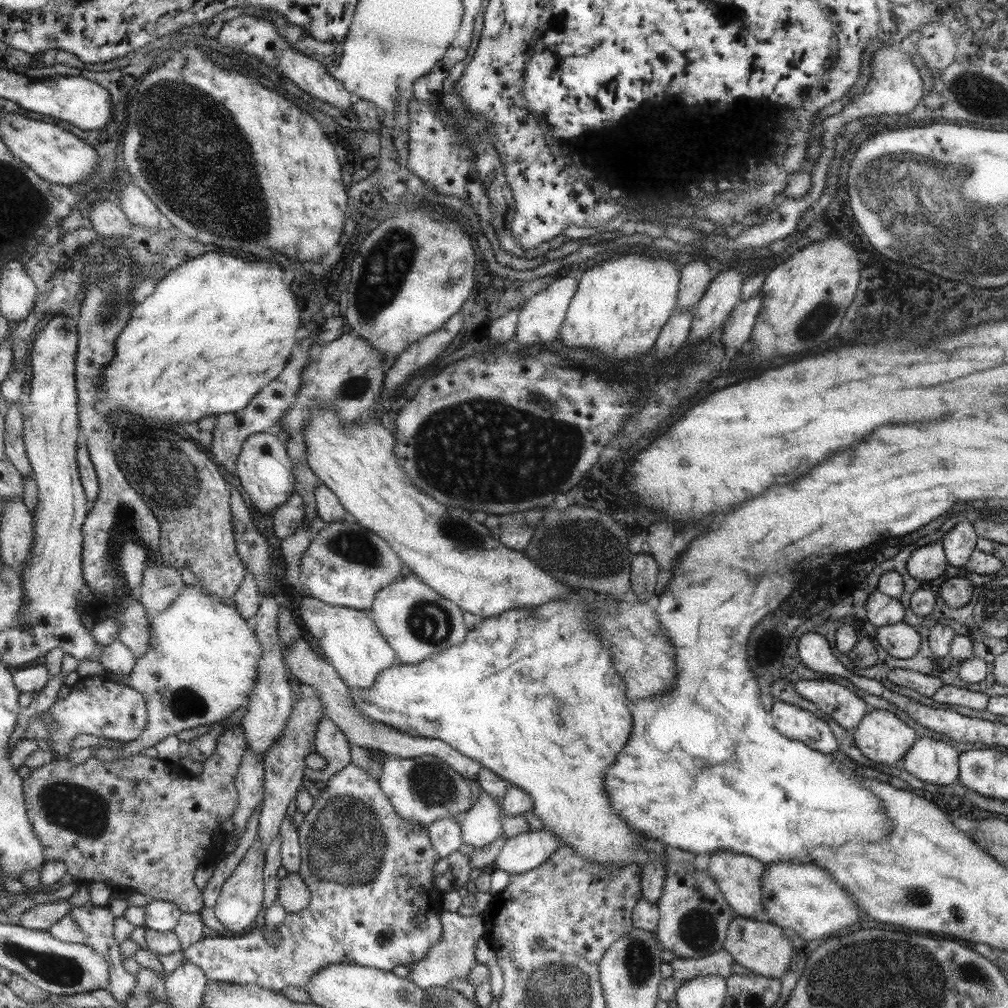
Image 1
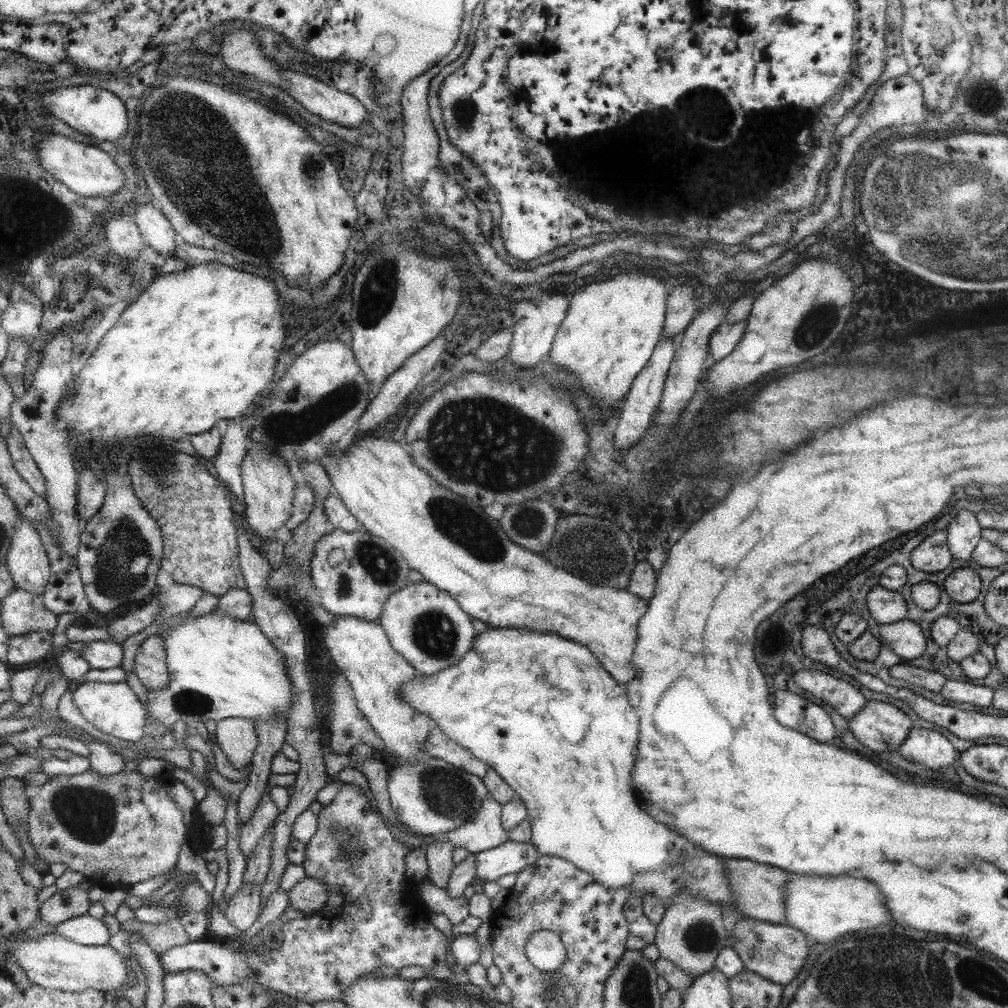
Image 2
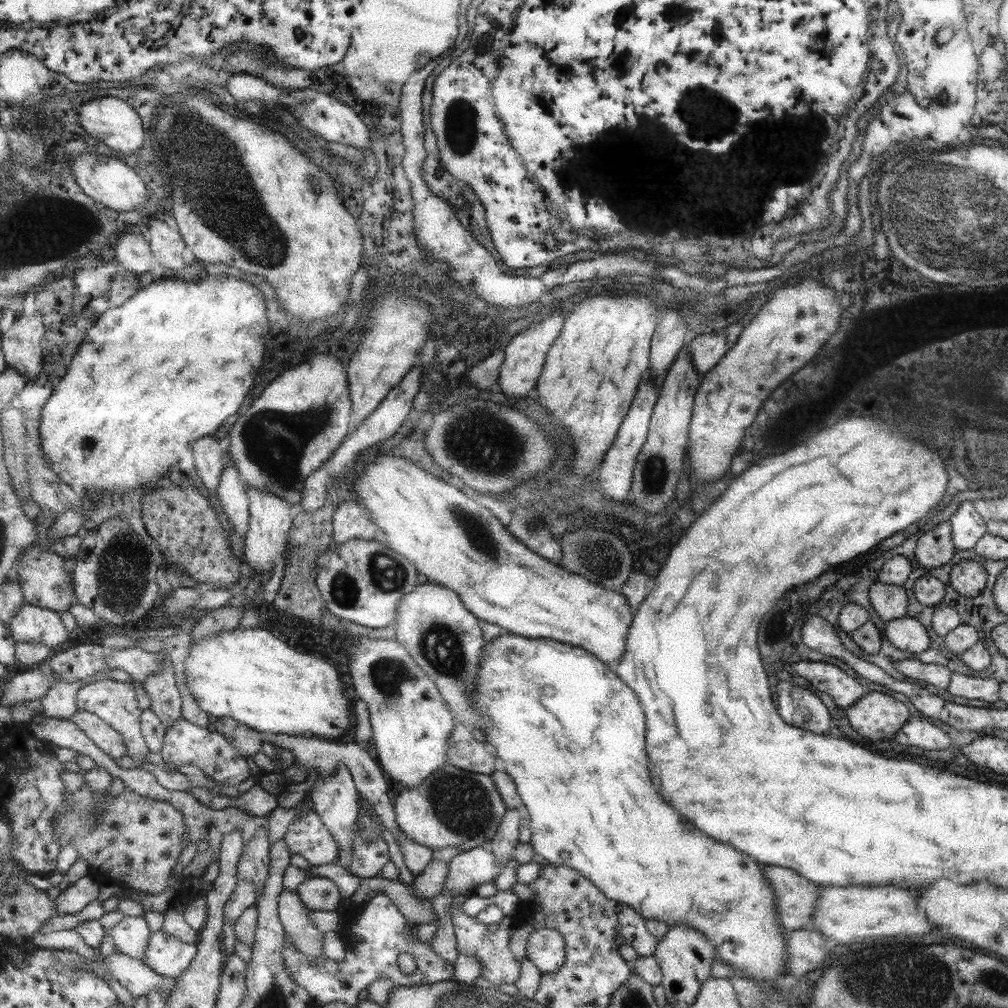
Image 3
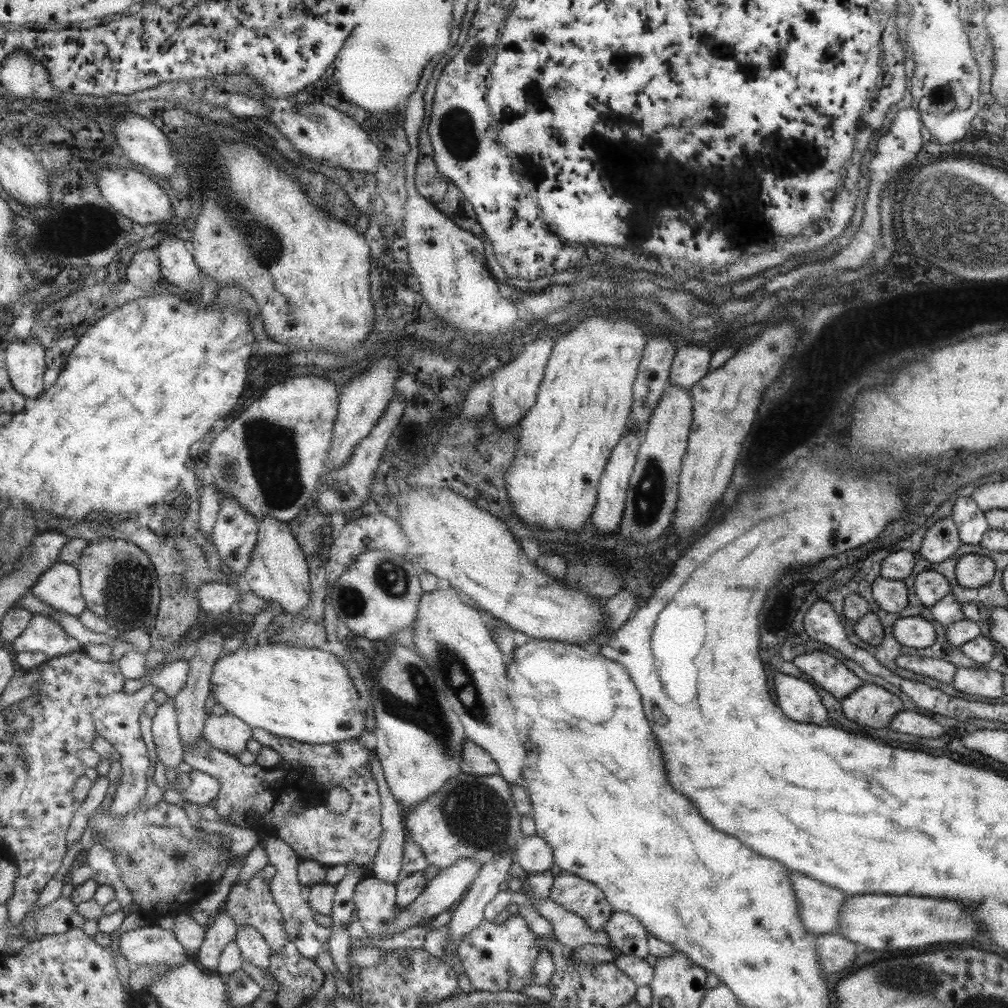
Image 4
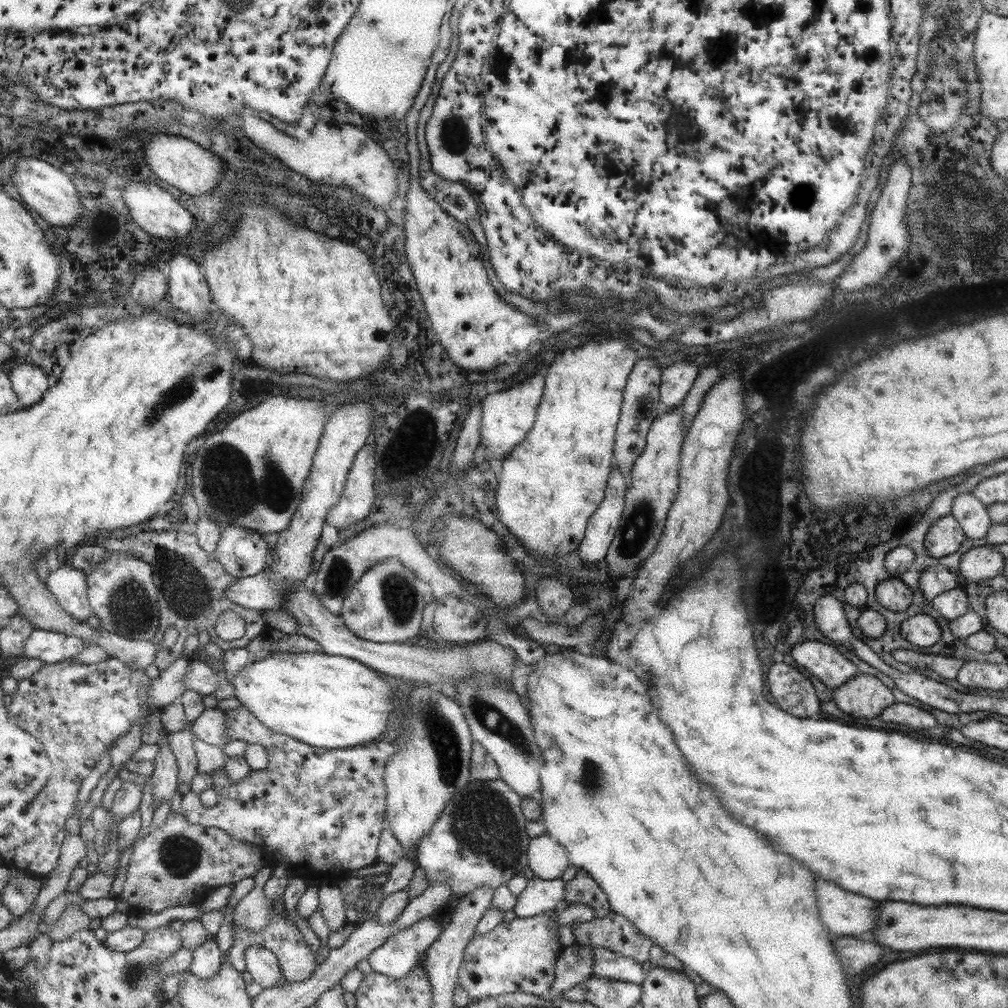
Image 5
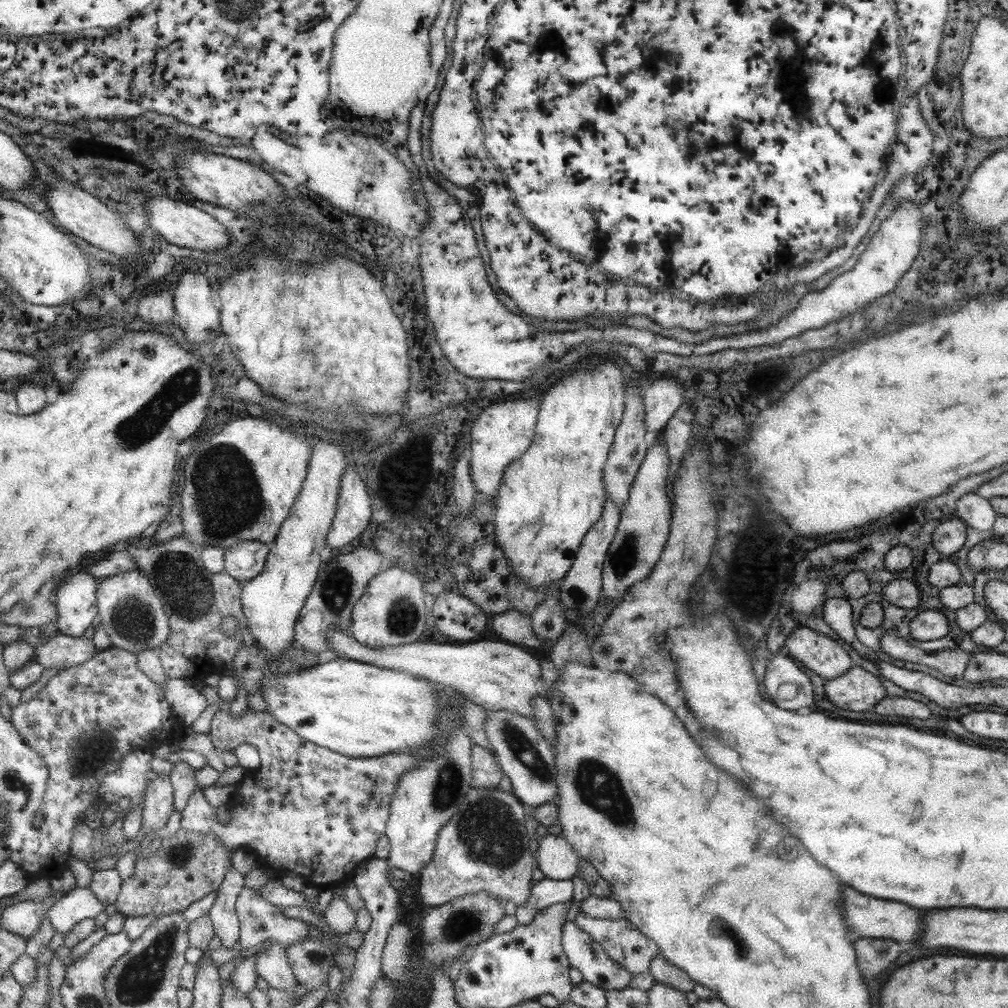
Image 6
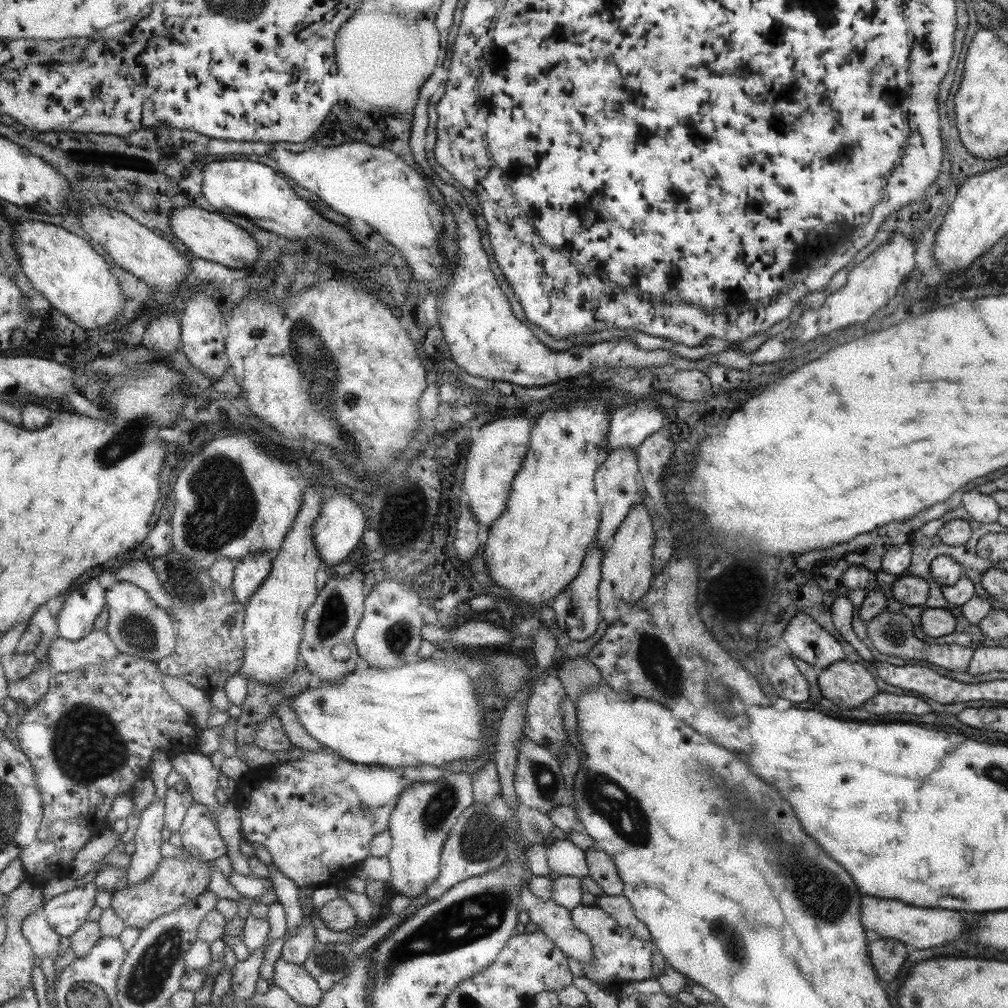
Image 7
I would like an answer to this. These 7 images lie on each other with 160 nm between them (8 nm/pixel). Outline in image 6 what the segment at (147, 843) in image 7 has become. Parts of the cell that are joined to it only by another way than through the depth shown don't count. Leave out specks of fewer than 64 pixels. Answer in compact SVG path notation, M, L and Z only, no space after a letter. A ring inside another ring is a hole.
M159 775L155 780L150 780L144 802L144 831L147 835L155 831L156 836L164 835L165 824L169 822L174 805L175 790L170 776Z

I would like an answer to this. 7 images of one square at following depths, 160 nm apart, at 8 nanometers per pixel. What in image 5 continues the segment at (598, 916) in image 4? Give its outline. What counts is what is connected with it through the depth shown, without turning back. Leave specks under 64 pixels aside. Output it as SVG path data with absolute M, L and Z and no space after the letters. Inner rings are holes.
M577 870L571 880L564 882L561 903L562 905L587 904L593 910L593 919L603 918L611 911L606 894L582 870Z

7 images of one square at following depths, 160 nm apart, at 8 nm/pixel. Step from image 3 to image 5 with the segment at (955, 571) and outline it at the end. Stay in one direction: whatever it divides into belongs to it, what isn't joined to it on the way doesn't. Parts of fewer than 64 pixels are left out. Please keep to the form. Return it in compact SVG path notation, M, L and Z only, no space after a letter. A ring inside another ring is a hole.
M991 546L973 547L961 555L958 573L967 582L981 582L1001 574L1004 560Z

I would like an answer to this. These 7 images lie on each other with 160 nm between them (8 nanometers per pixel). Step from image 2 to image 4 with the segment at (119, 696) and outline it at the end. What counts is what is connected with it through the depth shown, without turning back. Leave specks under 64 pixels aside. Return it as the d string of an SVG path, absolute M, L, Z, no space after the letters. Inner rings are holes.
M148 683L131 694L123 691L114 692L107 696L99 708L93 710L98 735L111 743L122 758L120 761L122 764L121 784L119 784L110 807L112 817L118 819L123 819L126 814L129 814L129 811L138 807L147 794L147 785L151 782L150 777L153 769L149 748L147 748L147 744L143 740L143 732L141 732L141 712L153 700L153 692L157 689L160 688Z

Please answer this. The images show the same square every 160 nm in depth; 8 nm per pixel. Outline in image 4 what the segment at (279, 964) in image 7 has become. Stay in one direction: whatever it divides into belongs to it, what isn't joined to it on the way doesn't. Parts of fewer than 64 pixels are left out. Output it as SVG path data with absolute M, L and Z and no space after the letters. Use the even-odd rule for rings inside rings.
M251 925L242 926L238 930L235 941L241 950L242 958L268 971L274 950L258 928Z

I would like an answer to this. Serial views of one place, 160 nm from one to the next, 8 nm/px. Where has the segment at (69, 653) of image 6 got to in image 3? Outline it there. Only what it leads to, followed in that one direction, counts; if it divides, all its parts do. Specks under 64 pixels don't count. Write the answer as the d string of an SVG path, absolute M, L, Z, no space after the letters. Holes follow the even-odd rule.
M29 603L17 610L9 627L17 643L41 641L51 648L65 644L71 636L61 613Z

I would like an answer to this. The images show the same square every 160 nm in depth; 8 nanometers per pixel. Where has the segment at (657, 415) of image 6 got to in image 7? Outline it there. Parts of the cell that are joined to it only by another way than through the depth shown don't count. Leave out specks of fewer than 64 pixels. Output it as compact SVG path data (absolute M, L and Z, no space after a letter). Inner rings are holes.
M632 400L614 410L606 439L610 448L637 448L650 434L663 426L665 416L652 403L652 400Z

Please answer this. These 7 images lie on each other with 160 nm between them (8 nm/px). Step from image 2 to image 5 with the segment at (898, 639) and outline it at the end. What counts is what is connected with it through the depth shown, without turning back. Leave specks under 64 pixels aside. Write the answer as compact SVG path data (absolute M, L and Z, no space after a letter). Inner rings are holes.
M916 614L902 620L899 632L909 644L920 647L933 646L940 636L937 623L926 614Z

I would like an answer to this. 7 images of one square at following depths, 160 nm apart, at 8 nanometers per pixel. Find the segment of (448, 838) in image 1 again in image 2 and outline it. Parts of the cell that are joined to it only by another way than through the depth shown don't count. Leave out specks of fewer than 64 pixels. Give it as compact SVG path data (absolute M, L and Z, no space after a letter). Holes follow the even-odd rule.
M443 834L436 836L436 840L431 842L426 849L428 867L426 879L437 888L446 888L450 872L455 866L451 859L453 846L442 837Z

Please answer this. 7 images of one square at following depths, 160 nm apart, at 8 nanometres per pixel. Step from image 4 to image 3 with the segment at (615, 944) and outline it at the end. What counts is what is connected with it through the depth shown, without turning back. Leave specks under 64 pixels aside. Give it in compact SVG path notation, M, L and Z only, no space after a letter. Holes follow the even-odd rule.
M618 905L617 911L622 944L632 946L641 957L653 956L657 940L647 930L644 918L627 905Z

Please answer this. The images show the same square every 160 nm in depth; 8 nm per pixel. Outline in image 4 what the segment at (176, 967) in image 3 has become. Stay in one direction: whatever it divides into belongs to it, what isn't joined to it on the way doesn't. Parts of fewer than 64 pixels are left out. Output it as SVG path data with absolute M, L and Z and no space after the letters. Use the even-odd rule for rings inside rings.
M148 925L127 931L120 940L123 954L134 967L147 966L180 967L187 962L189 952L178 939L174 929L165 930L159 925Z

